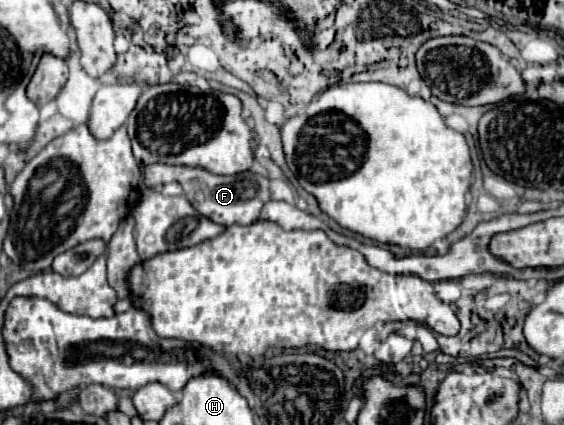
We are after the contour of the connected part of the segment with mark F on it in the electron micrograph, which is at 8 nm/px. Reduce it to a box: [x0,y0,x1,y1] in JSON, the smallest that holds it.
[143,163,269,225]

